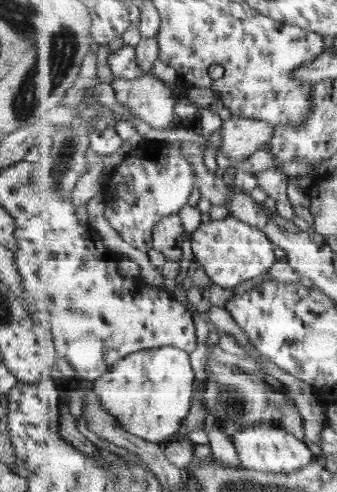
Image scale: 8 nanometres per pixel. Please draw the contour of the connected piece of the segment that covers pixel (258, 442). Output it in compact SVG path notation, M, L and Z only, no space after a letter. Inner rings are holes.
M272 424L247 427L238 432L232 438L232 441L237 449L242 466L255 471L290 473L301 470L317 459L311 452L311 448L299 437L285 429L272 426Z

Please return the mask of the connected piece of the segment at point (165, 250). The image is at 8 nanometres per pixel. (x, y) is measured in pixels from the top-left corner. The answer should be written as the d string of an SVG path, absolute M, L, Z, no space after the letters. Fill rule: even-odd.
M177 214L165 216L153 231L154 249L164 255L166 261L180 262L183 258L183 224Z

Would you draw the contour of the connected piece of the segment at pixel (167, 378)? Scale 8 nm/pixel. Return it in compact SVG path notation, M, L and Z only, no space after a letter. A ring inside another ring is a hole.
M176 346L134 352L115 364L111 372L95 380L93 391L101 398L104 410L117 418L120 426L127 432L155 444L170 442L175 438L174 434L181 430L183 420L189 416L189 410L193 406L192 398L197 389L189 353Z

